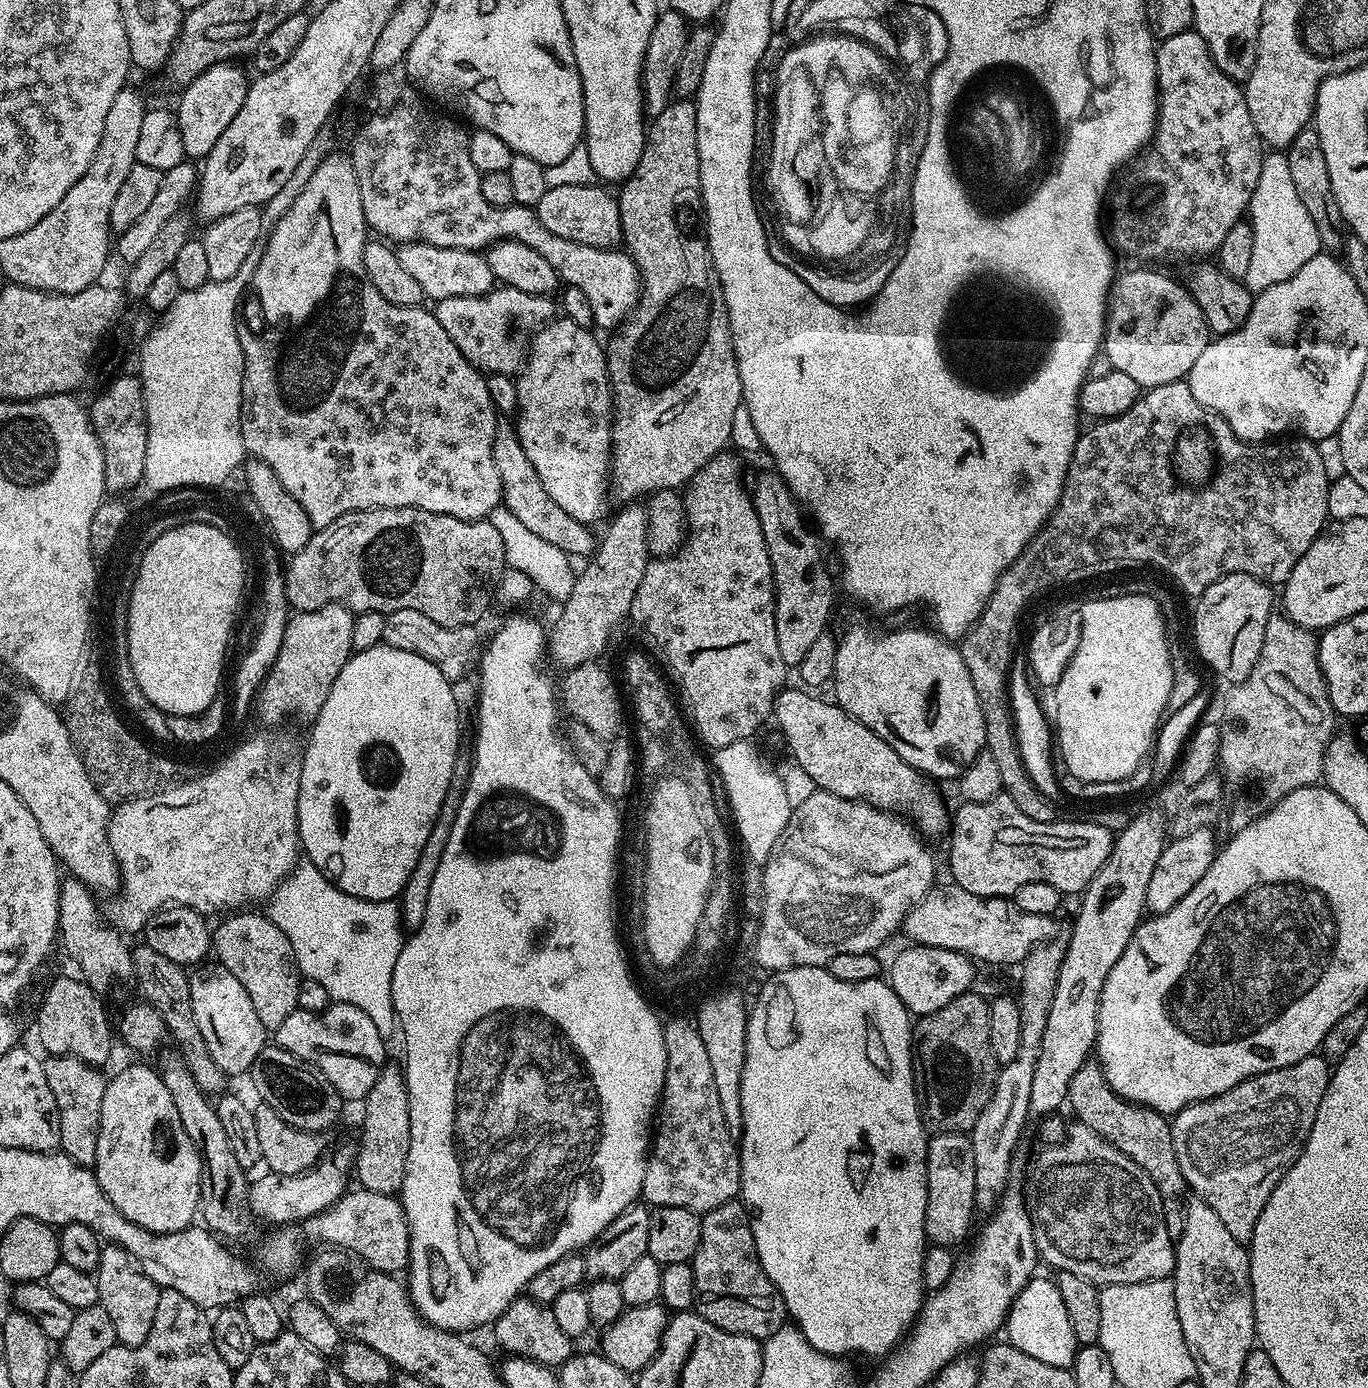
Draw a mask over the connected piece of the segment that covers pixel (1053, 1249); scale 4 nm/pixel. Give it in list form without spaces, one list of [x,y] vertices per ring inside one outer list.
[[[1079,1122],[1069,1123],[1064,1139],[1047,1150],[1040,1156],[1040,1189],[1036,1205],[1030,1208],[1039,1259],[1057,1273],[1072,1274],[1100,1290],[1168,1280],[1176,1270],[1176,1249],[1166,1226],[1162,1198],[1147,1174],[1113,1144],[1094,1134],[1090,1126]]]

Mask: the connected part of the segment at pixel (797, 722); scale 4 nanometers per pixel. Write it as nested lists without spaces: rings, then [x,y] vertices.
[[[785,687],[777,696],[774,724],[776,720],[781,734],[785,736],[792,750],[792,756],[797,764],[795,767],[808,774],[819,791],[829,792],[843,800],[858,800],[862,804],[880,809],[881,812],[889,814],[901,812],[925,837],[940,836],[943,832],[945,835],[949,831],[950,808],[948,812],[939,790],[935,788],[937,785],[929,777],[905,762],[889,744],[878,738],[878,734],[874,734],[874,730],[862,726],[862,722],[846,714],[846,710],[842,710],[839,704],[835,702],[827,704],[816,696],[807,696],[803,692],[805,689],[800,688]]]

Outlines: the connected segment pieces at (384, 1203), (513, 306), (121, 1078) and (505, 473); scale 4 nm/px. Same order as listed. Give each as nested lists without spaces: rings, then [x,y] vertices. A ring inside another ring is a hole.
[[[357,1187],[345,1192],[341,1200],[322,1214],[303,1221],[303,1228],[306,1239],[320,1244],[316,1246],[331,1246],[353,1252],[375,1272],[400,1274],[407,1269],[412,1235],[404,1208],[396,1196],[374,1194],[370,1190]]]
[[[496,286],[485,296],[446,298],[435,305],[434,311],[442,330],[450,334],[450,342],[474,368],[496,378],[512,378],[525,367],[536,333],[557,315],[557,305],[555,308],[552,302],[547,296]]]
[[[132,1064],[116,1077],[111,1077],[102,1098],[102,1118],[98,1134],[98,1154],[94,1171],[106,1198],[122,1210],[125,1218],[158,1234],[170,1234],[193,1227],[201,1211],[200,1185],[204,1179],[204,1162],[200,1151],[192,1145],[186,1130],[180,1126],[178,1110],[174,1110],[174,1098],[166,1090],[159,1071],[144,1064]]]
[[[504,418],[499,421],[494,438],[494,462],[498,466],[498,478],[502,478],[502,490],[504,498],[503,507],[519,518],[529,530],[538,534],[546,542],[558,546],[570,557],[591,557],[598,547],[597,537],[592,537],[593,529],[587,524],[578,522],[571,514],[566,514],[550,494],[546,494],[546,486],[542,486],[542,478],[538,478],[538,470],[526,458],[526,450],[522,450],[520,435],[516,432],[516,425],[511,419]]]

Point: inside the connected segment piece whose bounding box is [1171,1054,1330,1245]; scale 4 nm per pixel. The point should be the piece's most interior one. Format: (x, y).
(1233, 1150)

